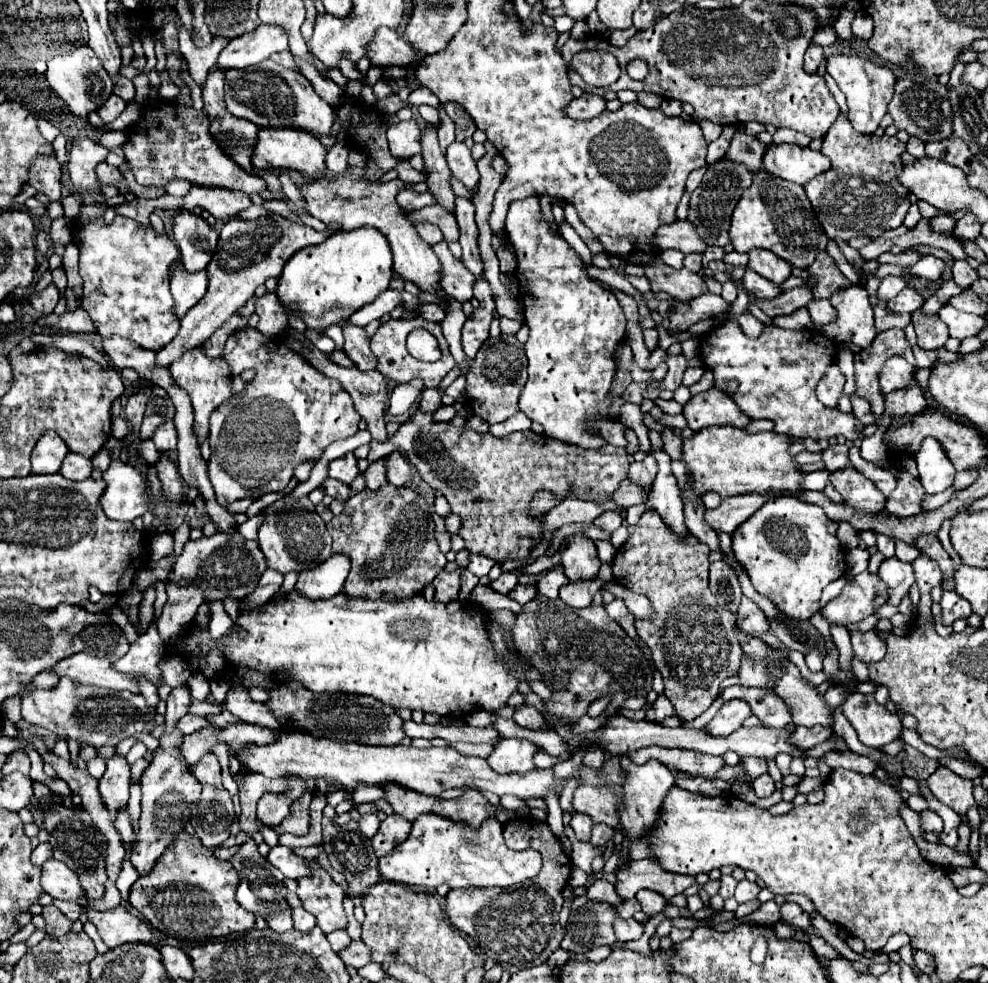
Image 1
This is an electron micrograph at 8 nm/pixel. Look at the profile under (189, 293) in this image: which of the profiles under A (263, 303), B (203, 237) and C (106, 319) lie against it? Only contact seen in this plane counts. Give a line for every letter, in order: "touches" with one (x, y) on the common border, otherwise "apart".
A: apart
B: touches (191, 271)
C: touches (173, 299)

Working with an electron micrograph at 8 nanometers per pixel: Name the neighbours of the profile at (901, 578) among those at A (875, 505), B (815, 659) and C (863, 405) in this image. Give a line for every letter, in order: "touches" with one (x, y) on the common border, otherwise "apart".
A: apart
B: apart
C: apart

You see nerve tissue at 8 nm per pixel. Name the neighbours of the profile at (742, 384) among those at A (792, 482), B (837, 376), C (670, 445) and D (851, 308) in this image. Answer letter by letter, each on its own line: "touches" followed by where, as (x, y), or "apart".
A: touches (782, 433)
B: touches (817, 385)
C: apart
D: touches (827, 337)

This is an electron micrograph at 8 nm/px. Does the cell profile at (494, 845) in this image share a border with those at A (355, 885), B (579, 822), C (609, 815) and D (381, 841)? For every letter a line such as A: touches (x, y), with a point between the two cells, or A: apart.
A: touches (377, 870)
B: apart
C: apart
D: touches (398, 844)

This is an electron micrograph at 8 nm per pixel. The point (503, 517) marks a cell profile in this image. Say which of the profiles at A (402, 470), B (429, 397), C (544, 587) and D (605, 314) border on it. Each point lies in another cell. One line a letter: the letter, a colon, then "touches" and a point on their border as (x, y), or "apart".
A: touches (410, 463)
B: touches (424, 410)
C: apart
D: touches (571, 443)

